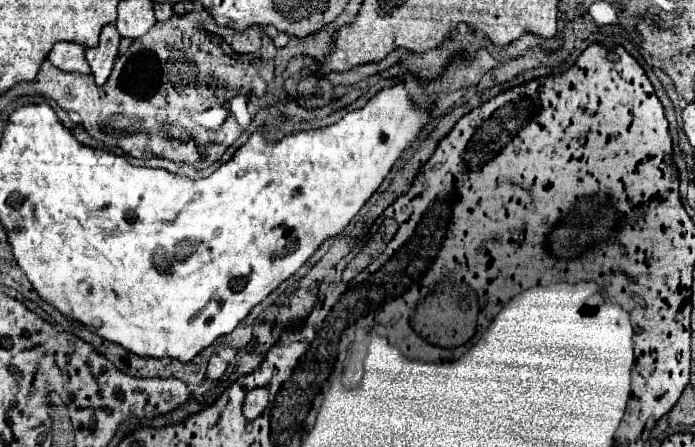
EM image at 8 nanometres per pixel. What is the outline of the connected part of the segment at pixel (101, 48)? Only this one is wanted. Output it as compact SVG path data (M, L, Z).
M107 24L101 30L99 46L85 50L85 58L87 58L89 66L91 66L95 82L99 86L105 84L105 80L109 78L109 74L113 70L115 58L119 54L119 42L121 42L121 36L117 32L117 26L115 24Z

